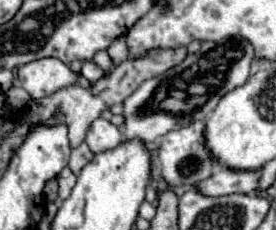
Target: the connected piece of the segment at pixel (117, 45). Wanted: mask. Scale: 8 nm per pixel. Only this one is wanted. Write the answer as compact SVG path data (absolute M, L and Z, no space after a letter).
M124 36L110 44L108 56L112 60L112 66L118 66L118 62L124 62L128 58L128 46L126 46L126 38Z

